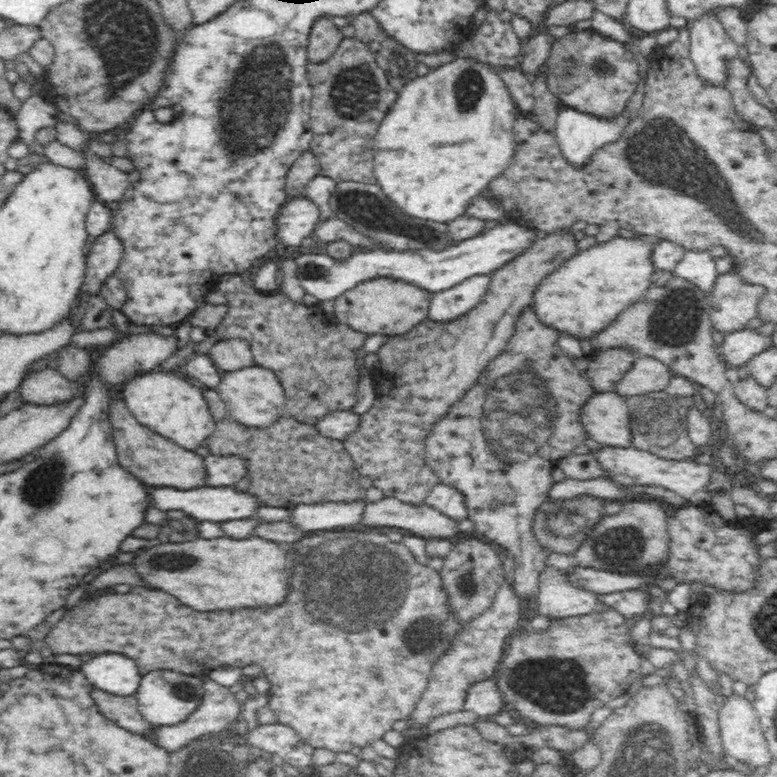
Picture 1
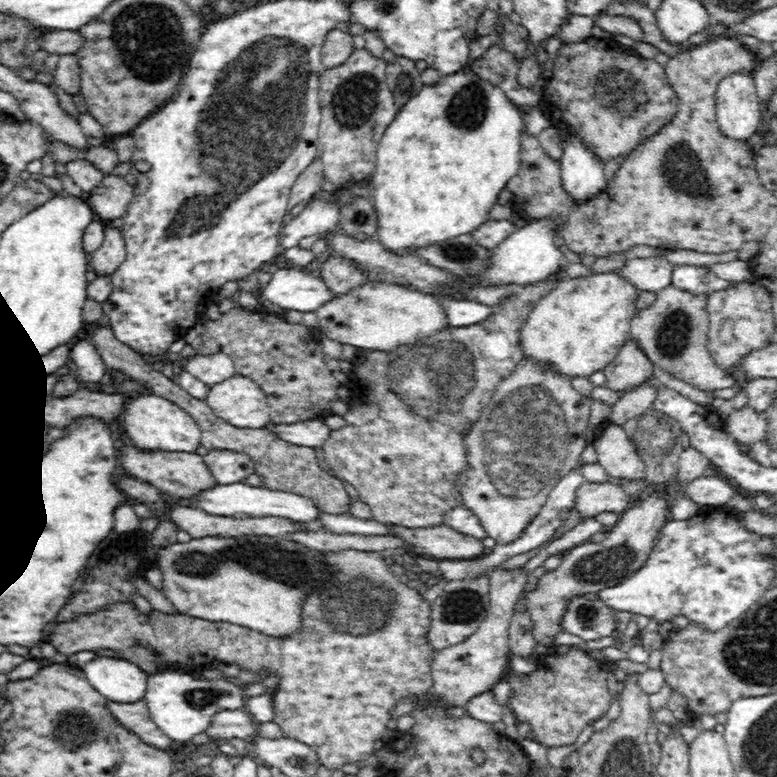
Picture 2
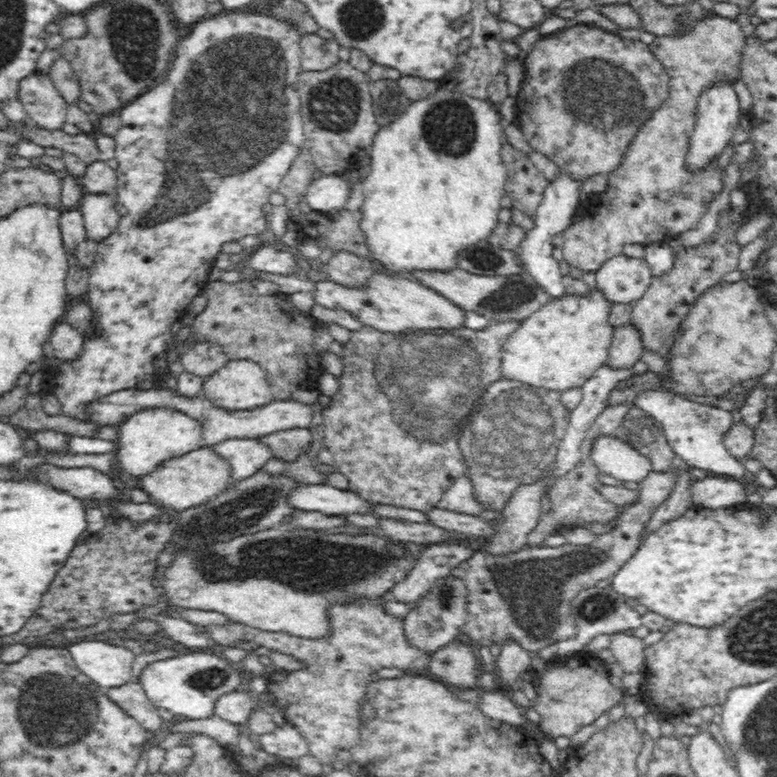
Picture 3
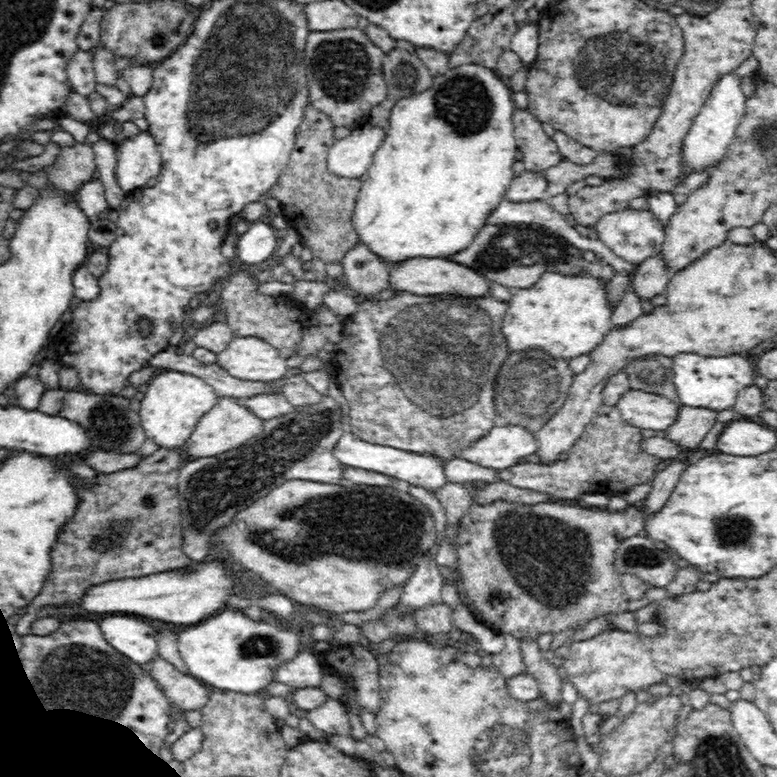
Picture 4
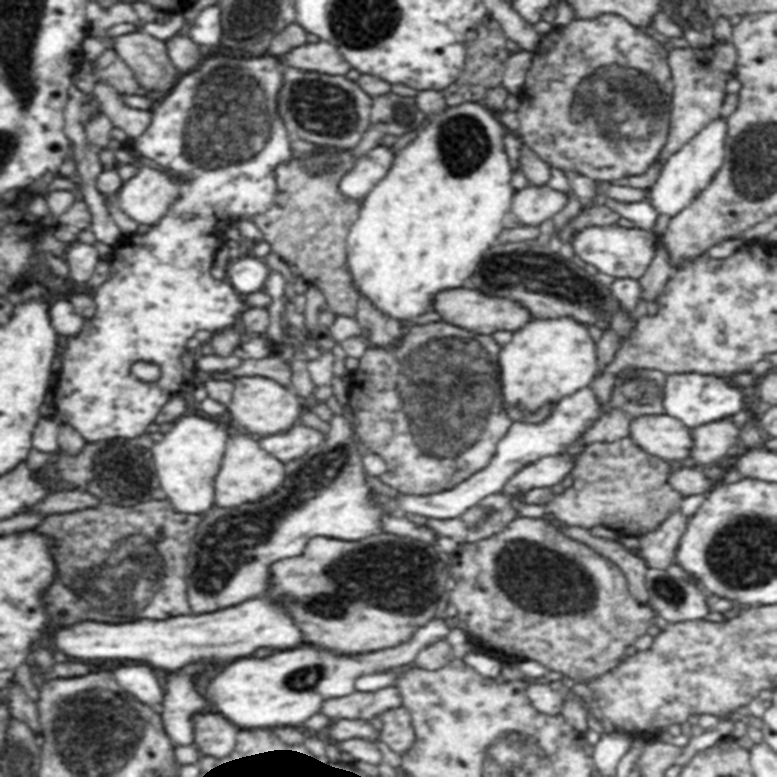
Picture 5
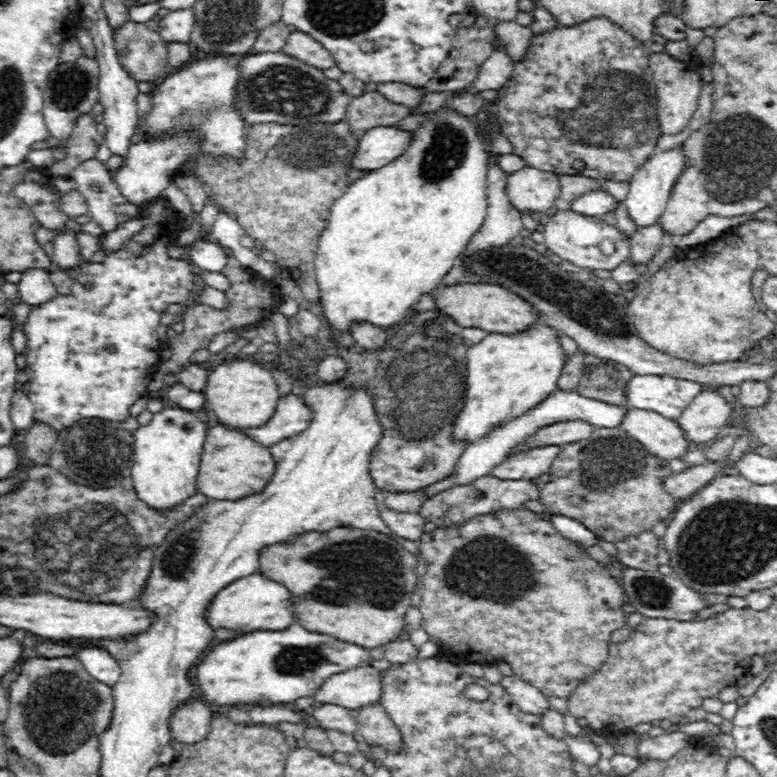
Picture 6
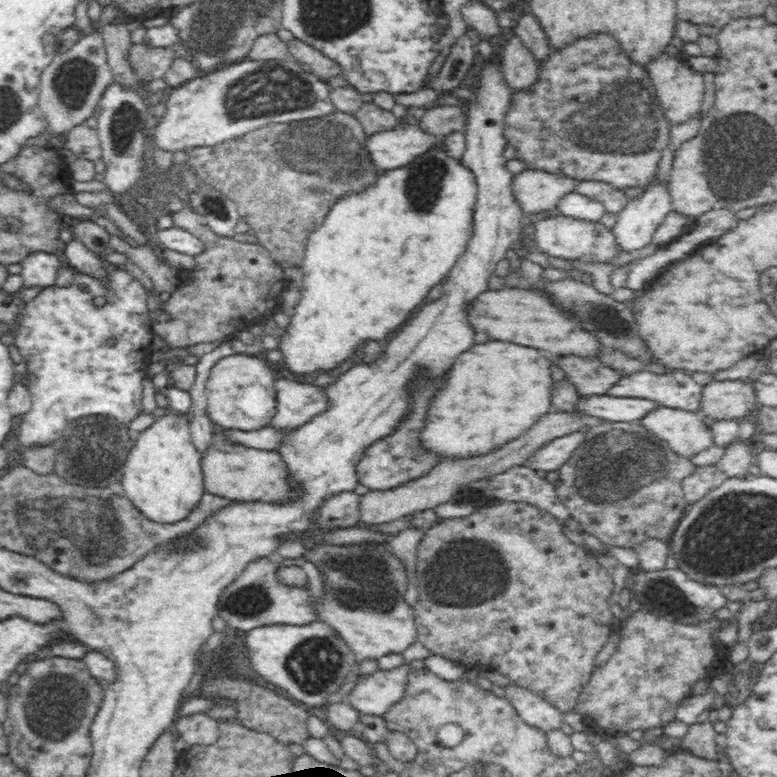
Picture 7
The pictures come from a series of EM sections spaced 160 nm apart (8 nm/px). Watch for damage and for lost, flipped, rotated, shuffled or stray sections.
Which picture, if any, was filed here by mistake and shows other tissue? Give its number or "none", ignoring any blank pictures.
none

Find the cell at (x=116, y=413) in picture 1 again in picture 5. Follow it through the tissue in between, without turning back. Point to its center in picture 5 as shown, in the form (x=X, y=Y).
(x=248, y=474)

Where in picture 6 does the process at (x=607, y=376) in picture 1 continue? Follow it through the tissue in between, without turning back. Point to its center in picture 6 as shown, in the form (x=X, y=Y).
(x=645, y=243)

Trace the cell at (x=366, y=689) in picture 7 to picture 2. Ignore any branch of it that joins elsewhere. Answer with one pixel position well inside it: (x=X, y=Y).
(x=238, y=724)

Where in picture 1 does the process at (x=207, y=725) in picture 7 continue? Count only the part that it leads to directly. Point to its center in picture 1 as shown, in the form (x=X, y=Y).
(x=125, y=710)

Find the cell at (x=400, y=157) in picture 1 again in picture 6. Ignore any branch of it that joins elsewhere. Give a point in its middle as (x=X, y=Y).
(x=391, y=238)

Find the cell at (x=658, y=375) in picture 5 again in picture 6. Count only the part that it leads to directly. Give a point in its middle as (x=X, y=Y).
(x=603, y=380)

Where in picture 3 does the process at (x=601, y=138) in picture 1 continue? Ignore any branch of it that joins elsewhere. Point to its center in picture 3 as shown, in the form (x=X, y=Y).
(x=561, y=198)

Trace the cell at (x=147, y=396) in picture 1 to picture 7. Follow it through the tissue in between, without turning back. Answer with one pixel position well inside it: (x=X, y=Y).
(x=162, y=474)

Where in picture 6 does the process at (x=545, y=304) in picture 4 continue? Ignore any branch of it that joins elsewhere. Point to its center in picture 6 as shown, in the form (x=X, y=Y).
(x=508, y=375)

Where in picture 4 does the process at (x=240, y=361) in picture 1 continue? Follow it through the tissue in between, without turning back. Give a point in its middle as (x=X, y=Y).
(x=216, y=337)

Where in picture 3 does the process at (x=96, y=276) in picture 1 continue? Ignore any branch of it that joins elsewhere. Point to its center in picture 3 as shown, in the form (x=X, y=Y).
(x=99, y=212)

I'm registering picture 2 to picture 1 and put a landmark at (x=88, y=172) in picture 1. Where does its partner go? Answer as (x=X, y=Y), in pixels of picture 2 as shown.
(x=99, y=187)

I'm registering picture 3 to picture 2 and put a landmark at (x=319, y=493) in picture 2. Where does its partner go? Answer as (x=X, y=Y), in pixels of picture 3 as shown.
(x=317, y=482)

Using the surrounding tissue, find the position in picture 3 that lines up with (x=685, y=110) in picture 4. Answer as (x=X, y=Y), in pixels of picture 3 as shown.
(x=667, y=145)

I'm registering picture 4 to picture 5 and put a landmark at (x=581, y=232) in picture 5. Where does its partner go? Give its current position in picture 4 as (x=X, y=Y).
(x=581, y=208)

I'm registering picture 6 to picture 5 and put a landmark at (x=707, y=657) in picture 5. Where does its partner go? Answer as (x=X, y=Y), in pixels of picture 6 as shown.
(x=678, y=655)

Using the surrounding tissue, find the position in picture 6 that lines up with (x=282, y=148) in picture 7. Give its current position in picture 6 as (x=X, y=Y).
(x=284, y=147)

